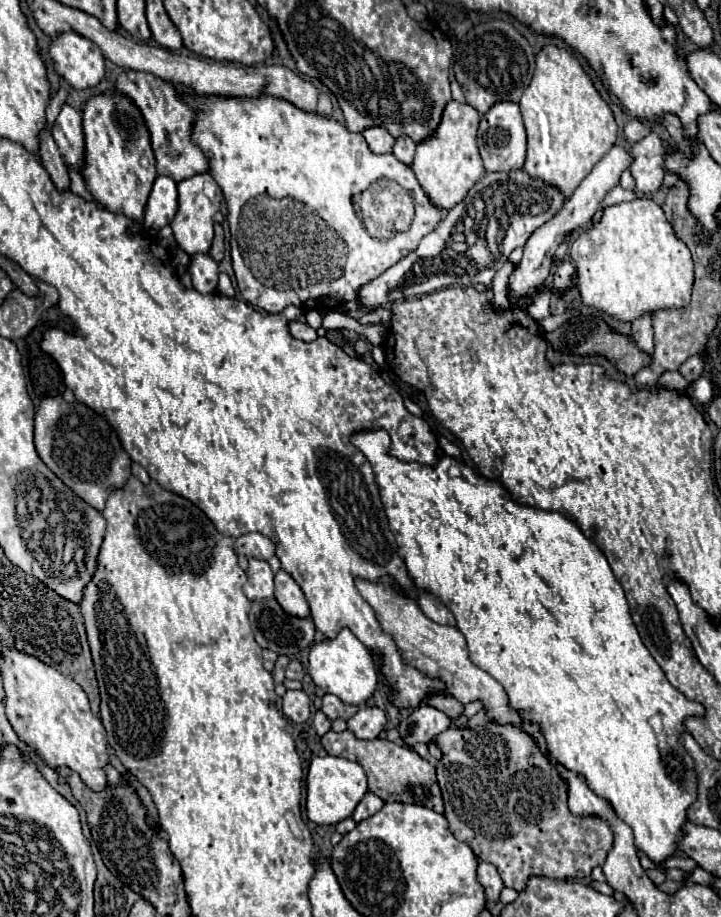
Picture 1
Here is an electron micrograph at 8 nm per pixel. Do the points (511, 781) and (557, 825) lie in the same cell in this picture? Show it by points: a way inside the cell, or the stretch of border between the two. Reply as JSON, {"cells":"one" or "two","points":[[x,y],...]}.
{"cells":"one","points":[[537,802]]}

